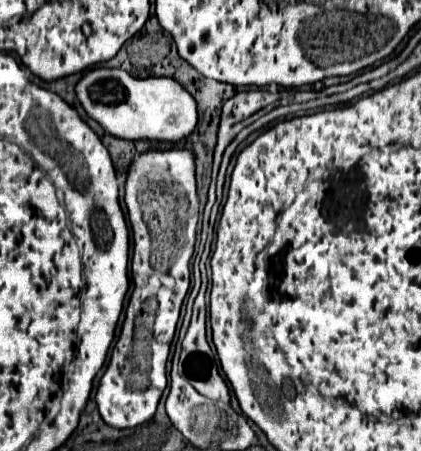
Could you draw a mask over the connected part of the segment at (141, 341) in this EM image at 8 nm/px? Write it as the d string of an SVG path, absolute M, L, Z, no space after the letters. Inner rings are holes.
M169 150L169 152L147 152L135 156L129 168L125 184L125 204L129 212L129 222L133 230L133 294L127 306L127 316L123 322L121 336L111 352L111 362L97 388L97 408L101 418L113 428L133 428L153 418L159 398L167 386L167 356L169 346L175 336L175 326L179 320L183 298L189 290L189 260L193 256L193 246L197 240L199 222L199 198L195 190L195 164L193 152L189 150Z

